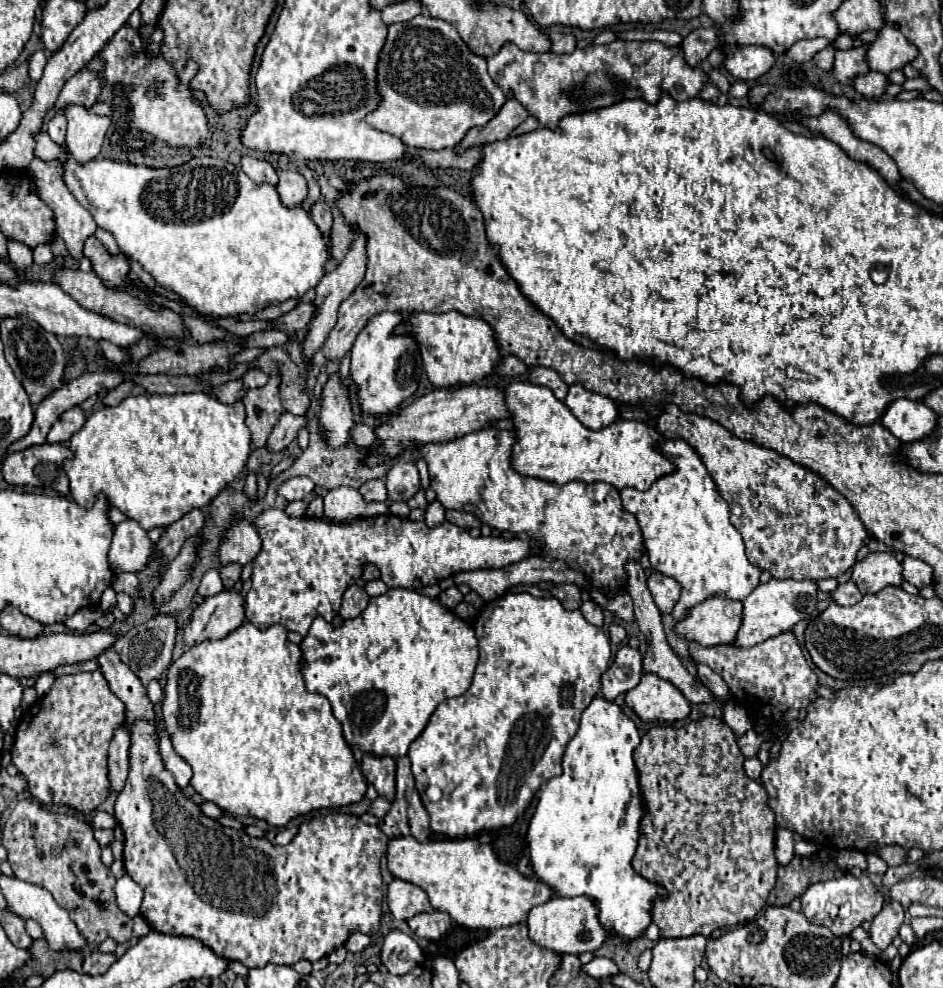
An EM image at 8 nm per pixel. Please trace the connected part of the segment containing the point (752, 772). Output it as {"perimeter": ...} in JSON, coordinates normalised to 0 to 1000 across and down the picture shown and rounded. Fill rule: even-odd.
{"perimeter":[[[791,767],[791,769],[789,769],[789,781],[793,783],[793,787],[806,789],[806,781],[808,781],[806,769],[804,769],[804,767]]]}

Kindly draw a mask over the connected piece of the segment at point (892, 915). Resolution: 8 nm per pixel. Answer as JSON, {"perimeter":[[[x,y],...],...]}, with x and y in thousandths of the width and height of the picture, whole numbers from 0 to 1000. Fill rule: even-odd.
{"perimeter":[[[944,913],[940,915],[925,931],[925,939],[923,939],[923,949],[925,953],[933,960],[940,962],[946,955],[946,949],[952,947],[952,939],[959,931],[959,921],[954,917],[954,913]]]}

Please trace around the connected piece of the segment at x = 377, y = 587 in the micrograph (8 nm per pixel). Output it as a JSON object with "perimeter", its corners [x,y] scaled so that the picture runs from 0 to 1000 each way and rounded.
{"perimeter":[[[404,586],[388,589],[386,597],[392,604],[399,604],[411,598],[411,594]]]}

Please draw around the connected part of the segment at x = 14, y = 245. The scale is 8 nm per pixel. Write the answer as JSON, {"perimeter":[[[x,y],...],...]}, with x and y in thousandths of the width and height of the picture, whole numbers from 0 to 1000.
{"perimeter":[[[17,243],[8,245],[8,261],[19,275],[28,275],[34,269],[34,253],[23,245]]]}

